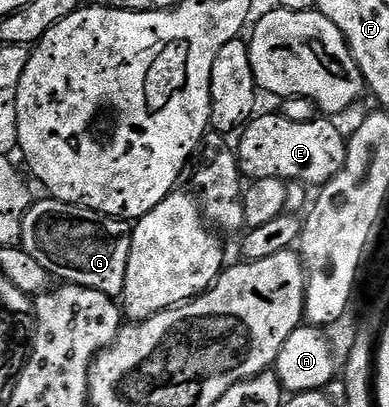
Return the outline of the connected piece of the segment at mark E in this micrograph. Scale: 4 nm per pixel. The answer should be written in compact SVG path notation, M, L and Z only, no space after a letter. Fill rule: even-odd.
M280 112L260 114L245 123L242 139L236 142L238 168L243 179L280 178L321 188L344 168L348 138L336 132L329 117L319 116L308 124L296 124Z

